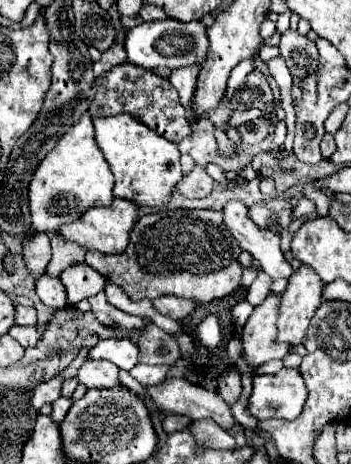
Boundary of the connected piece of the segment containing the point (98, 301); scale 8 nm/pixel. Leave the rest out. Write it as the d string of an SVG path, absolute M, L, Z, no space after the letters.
M98 292L96 296L88 298L88 302L90 302L90 306L92 306L94 316L96 316L100 322L104 322L106 326L110 326L110 324L120 324L120 326L126 326L126 328L128 328L128 326L130 326L130 328L140 328L140 326L144 326L144 320L140 320L138 316L124 314L122 310L114 308L112 304L108 304L104 292Z

